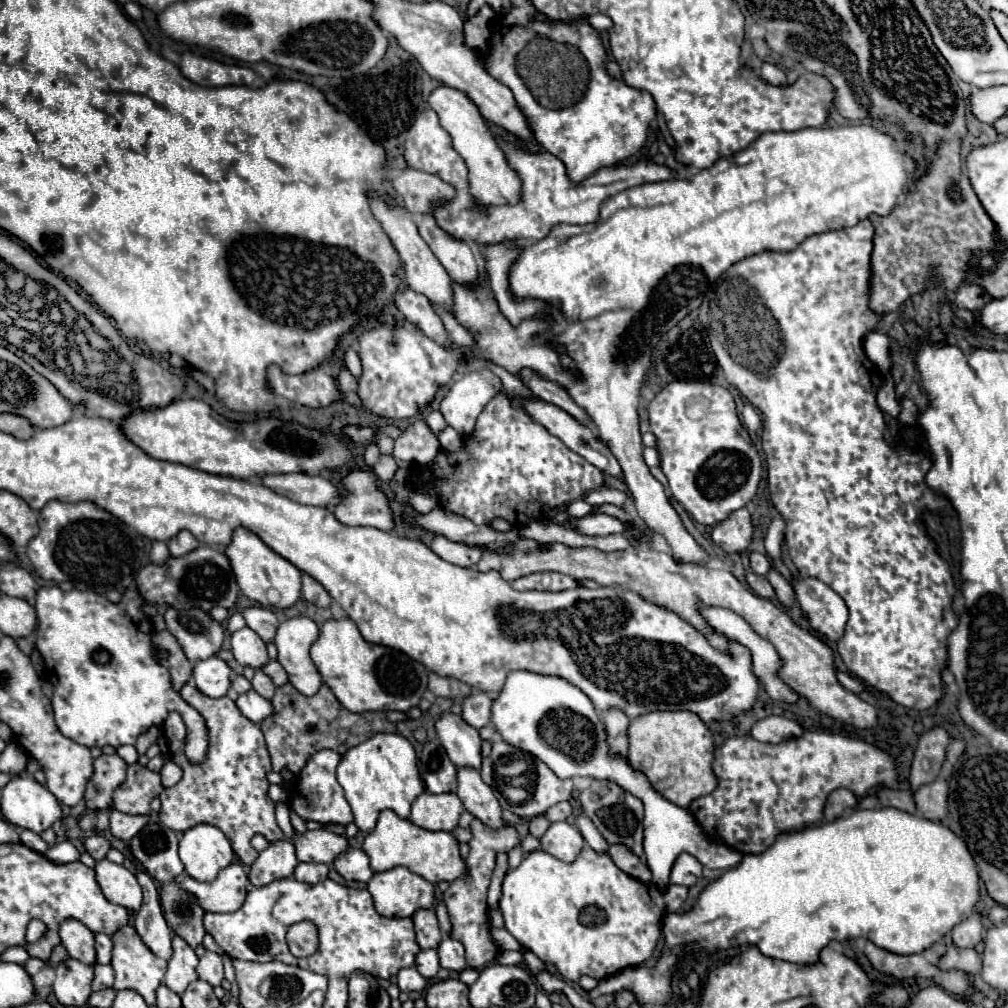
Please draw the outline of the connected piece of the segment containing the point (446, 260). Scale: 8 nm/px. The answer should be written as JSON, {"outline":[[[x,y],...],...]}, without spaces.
{"outline":[[[422,214],[418,218],[418,232],[442,262],[450,278],[458,284],[476,284],[478,282],[478,266],[472,256],[472,250],[466,242],[448,236],[444,230],[436,226],[436,220],[430,214]]]}

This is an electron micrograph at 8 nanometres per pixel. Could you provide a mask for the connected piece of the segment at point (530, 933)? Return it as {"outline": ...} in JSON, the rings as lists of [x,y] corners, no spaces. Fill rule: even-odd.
{"outline":[[[586,844],[586,846],[582,848],[582,852],[578,854],[578,858],[576,858],[574,862],[570,862],[570,864],[568,864],[568,862],[562,862],[562,860],[550,856],[550,854],[546,854],[544,850],[534,850],[534,852],[526,854],[526,856],[522,858],[522,864],[520,864],[516,870],[508,872],[506,878],[504,878],[504,884],[502,884],[502,900],[500,900],[500,912],[502,912],[502,916],[504,916],[506,930],[508,930],[520,944],[524,944],[526,948],[530,948],[542,962],[552,962],[552,964],[558,968],[558,972],[560,972],[560,976],[562,976],[564,980],[576,982],[576,980],[578,980],[580,976],[584,976],[584,974],[586,974],[586,976],[592,976],[592,978],[596,978],[596,980],[602,980],[602,978],[606,978],[606,976],[612,976],[612,974],[616,974],[616,972],[620,972],[620,970],[624,970],[624,968],[628,968],[628,966],[644,964],[644,962],[652,956],[652,952],[654,952],[654,948],[656,948],[656,942],[658,942],[658,938],[660,938],[660,934],[662,934],[662,916],[664,916],[666,912],[678,912],[678,908],[684,904],[686,896],[688,896],[688,888],[684,888],[684,886],[672,886],[672,888],[666,888],[666,890],[658,890],[654,884],[642,884],[642,882],[638,882],[636,878],[630,878],[626,872],[622,872],[622,870],[618,870],[618,866],[614,866],[614,862],[612,862],[612,858],[610,858],[608,854],[598,854],[596,850],[590,850],[590,846]]]}

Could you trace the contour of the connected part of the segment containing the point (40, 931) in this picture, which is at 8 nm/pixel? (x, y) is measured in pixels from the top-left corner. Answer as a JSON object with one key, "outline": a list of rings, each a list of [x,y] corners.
{"outline":[[[32,920],[32,922],[28,924],[28,936],[26,936],[26,942],[30,944],[30,942],[40,940],[40,938],[44,936],[44,932],[46,932],[46,924],[40,922],[40,920]]]}

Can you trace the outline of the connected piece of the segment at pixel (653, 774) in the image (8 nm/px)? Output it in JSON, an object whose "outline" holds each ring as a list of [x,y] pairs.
{"outline":[[[686,710],[678,712],[650,712],[630,720],[628,726],[628,762],[634,770],[642,772],[652,788],[666,800],[680,808],[688,808],[698,796],[710,794],[718,780],[712,772],[714,740],[706,724]]]}

